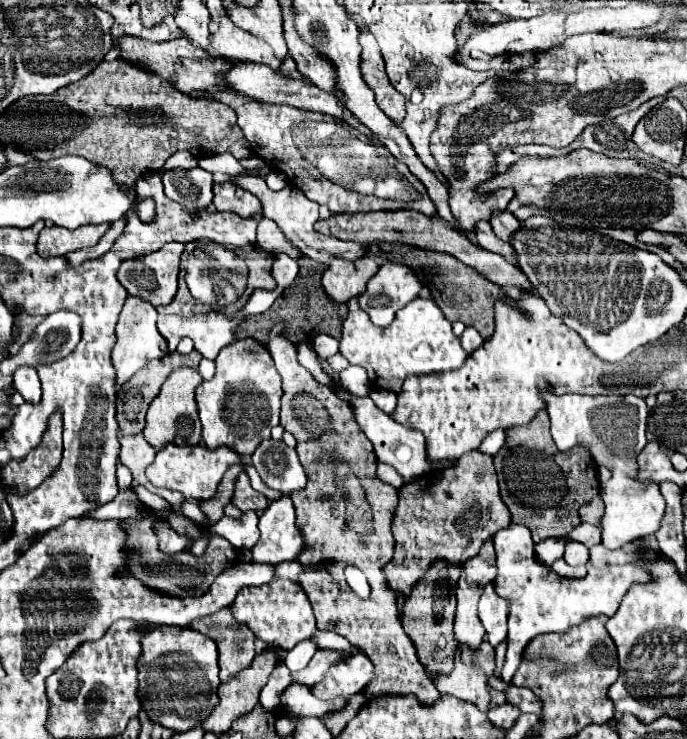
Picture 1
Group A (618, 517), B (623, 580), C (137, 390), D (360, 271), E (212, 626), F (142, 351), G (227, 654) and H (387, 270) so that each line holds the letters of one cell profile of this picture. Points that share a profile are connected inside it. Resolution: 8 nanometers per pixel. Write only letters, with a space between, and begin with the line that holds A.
A
B
C
D
E G
F
H

